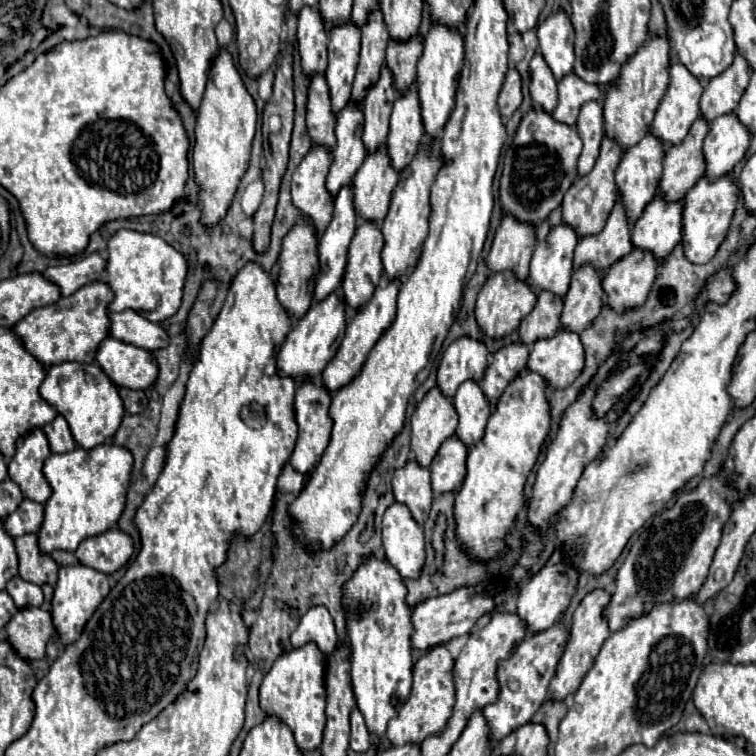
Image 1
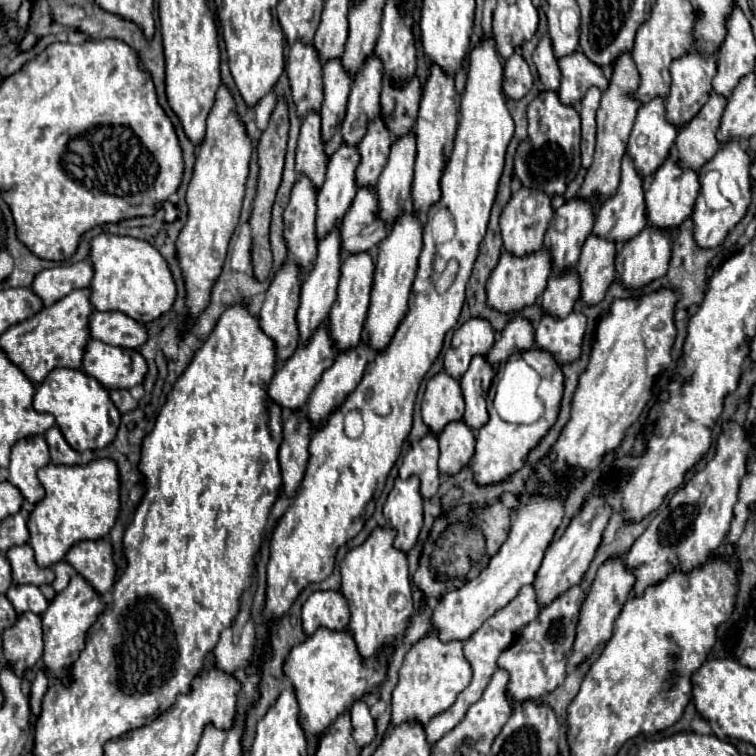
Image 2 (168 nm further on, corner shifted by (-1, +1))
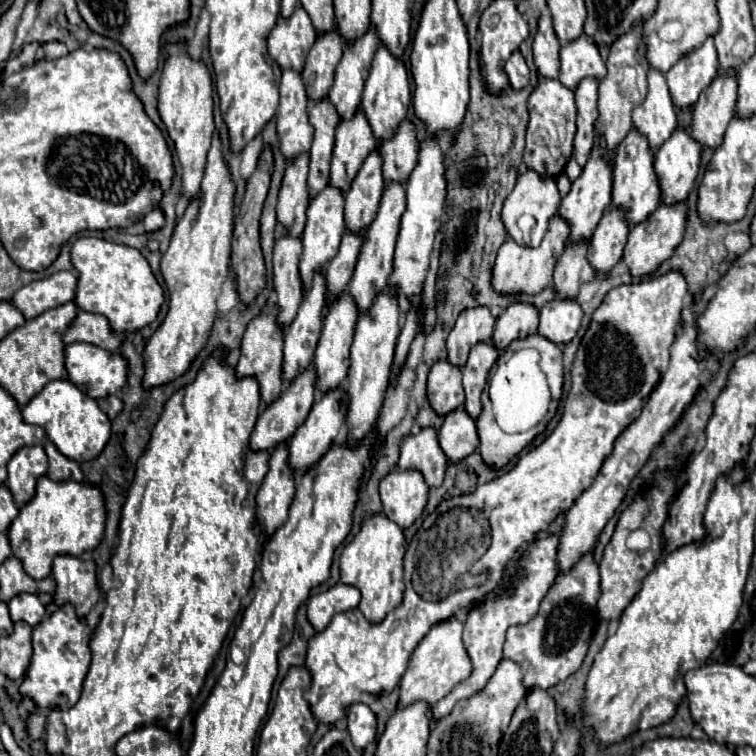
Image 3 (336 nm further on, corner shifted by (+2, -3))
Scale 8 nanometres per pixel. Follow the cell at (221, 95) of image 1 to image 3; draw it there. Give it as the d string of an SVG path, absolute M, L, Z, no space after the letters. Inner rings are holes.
M215 134L207 156L201 192L187 206L183 218L179 220L173 232L171 244L161 260L161 274L169 290L169 312L143 348L145 390L169 384L177 376L183 376L195 356L207 344L211 326L215 322L217 296L221 294L221 284L225 282L229 272L233 236L233 196L235 184L231 180L227 164L223 162L221 140Z

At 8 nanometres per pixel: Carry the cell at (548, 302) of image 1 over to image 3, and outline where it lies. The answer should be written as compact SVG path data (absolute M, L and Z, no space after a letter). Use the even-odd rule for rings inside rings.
M589 240L577 242L565 248L563 256L559 258L555 266L553 286L559 298L575 298L579 292L579 286L595 278L595 268L587 260Z

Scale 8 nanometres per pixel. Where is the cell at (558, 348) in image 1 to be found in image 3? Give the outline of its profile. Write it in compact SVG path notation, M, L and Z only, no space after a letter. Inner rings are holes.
M551 300L541 308L539 334L555 344L567 344L579 330L583 310L577 300Z

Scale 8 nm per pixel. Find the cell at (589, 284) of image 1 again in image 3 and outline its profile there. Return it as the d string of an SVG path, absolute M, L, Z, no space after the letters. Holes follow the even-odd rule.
M607 208L595 234L591 236L589 262L597 274L607 274L623 256L623 248L629 234L629 222L625 210Z

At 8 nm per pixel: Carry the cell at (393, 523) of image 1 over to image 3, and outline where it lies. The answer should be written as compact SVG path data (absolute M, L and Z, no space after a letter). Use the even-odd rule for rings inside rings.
M391 470L379 482L383 514L397 522L403 530L409 528L427 504L429 486L419 470Z

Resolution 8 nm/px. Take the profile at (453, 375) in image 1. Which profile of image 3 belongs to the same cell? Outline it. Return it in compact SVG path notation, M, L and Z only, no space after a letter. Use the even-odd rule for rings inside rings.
M487 306L467 308L459 314L453 330L447 336L449 362L455 366L465 366L471 346L477 342L489 342L495 328L495 318Z

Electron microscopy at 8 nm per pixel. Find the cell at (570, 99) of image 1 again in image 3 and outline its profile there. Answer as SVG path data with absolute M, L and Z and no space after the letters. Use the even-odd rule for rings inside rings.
M581 34L579 38L561 46L559 82L563 82L563 86L567 86L569 90L575 90L579 80L585 76L601 80L605 74L607 68L599 54L599 48L591 42L591 38L587 38L587 34Z

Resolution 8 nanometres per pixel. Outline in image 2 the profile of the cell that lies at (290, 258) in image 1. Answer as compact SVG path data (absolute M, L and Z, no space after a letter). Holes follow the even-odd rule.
M286 262L286 266L282 266L282 270L278 270L274 280L270 282L270 288L266 290L266 300L260 310L260 326L276 342L276 354L282 360L286 360L296 350L298 340L300 340L298 322L296 322L296 312L298 312L298 302L300 302L300 286L302 286L302 272L298 270L298 264Z

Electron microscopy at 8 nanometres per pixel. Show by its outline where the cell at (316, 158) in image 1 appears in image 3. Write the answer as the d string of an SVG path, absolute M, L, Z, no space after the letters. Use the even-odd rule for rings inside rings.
M283 232L275 242L273 252L273 290L277 292L277 324L289 326L303 300L299 276L301 240Z

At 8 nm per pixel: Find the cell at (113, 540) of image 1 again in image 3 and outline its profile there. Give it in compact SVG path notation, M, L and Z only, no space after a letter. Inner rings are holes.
M57 556L53 560L53 580L57 582L57 590L53 594L55 604L63 606L63 602L71 602L79 618L85 618L99 602L93 560L81 562L73 556Z

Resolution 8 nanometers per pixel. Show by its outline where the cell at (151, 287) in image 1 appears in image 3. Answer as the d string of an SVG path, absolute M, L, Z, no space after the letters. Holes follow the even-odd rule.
M77 238L71 246L71 262L77 270L75 304L93 314L103 314L115 334L135 332L151 324L165 300L147 260L135 248L101 238Z

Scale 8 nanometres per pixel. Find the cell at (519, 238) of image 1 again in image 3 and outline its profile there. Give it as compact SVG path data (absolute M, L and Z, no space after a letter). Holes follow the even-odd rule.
M525 170L525 172L519 176L519 180L517 180L515 190L509 194L509 198L507 198L505 204L503 204L503 214L501 214L501 218L503 218L503 224L505 224L505 228L507 228L507 234L509 234L511 238L515 238L519 244L525 244L525 242L523 242L523 232L521 232L519 226L517 226L517 220L519 220L523 214L533 216L533 218L537 220L537 224L535 224L533 230L531 230L531 244L529 244L529 246L539 246L541 240L543 240L543 236L545 236L545 232L547 232L547 220L557 214L559 202L561 202L561 196L559 196L559 190L557 190L557 182L555 182L553 178L539 178L539 174L535 174L535 170Z

